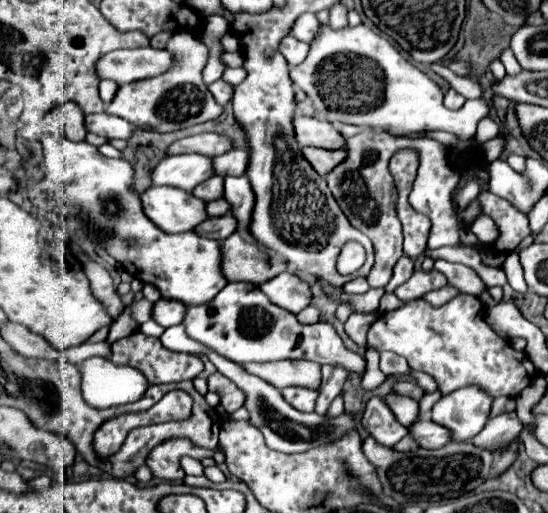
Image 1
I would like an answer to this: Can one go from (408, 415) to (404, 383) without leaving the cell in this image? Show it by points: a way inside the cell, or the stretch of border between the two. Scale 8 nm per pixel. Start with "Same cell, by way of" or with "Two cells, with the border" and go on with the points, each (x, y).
Two cells, with the border (393, 393), (400, 394), (401, 396), (410, 396), (415, 398), (415, 400), (419, 401)

